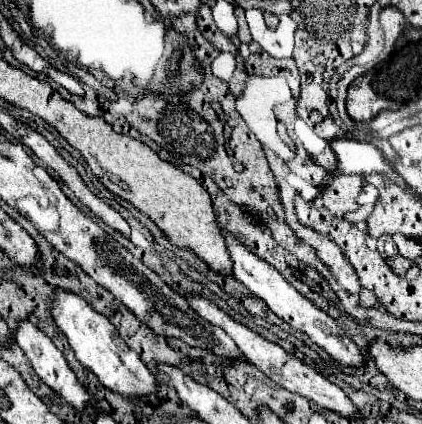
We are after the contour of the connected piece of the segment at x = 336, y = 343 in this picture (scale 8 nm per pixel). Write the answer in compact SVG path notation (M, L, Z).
M221 229L221 235L225 239L227 251L231 255L231 263L233 263L233 277L237 281L241 281L253 295L257 295L259 299L263 299L267 303L267 307L281 319L285 319L293 329L303 331L311 337L313 343L317 343L321 349L325 349L335 361L339 361L341 365L351 365L351 367L359 367L363 363L363 355L359 351L359 347L347 339L347 335L339 329L339 325L327 317L327 313L323 313L321 309L315 309L315 305L311 305L311 301L307 301L301 293L297 293L295 287L291 287L281 273L269 265L267 261L259 259L251 249L247 249L235 235L227 233L225 229Z

